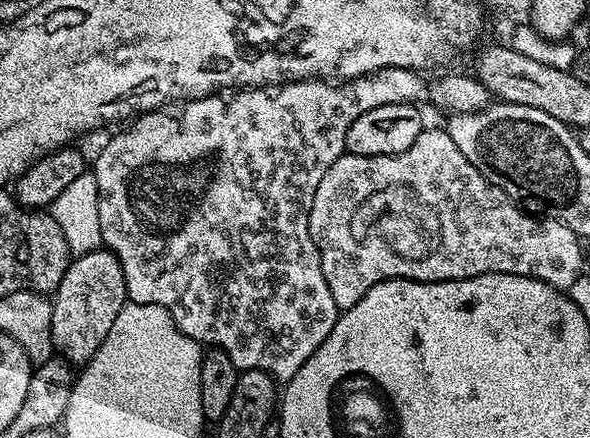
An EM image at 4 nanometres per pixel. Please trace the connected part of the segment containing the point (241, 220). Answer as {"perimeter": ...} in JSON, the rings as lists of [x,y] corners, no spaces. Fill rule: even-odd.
{"perimeter":[[[387,68],[342,84],[332,84],[327,80],[308,80],[288,82],[278,88],[243,88],[230,95],[231,102],[226,102],[223,99],[226,97],[223,96],[198,98],[195,102],[186,103],[176,118],[171,114],[163,114],[167,112],[152,112],[138,117],[132,123],[133,128],[119,133],[108,146],[102,148],[93,167],[97,180],[103,246],[113,251],[121,264],[121,272],[125,272],[128,299],[137,304],[163,306],[171,313],[177,328],[185,332],[185,336],[195,339],[204,347],[225,351],[240,372],[260,370],[276,380],[291,378],[299,371],[301,364],[305,364],[305,360],[309,360],[309,356],[317,352],[325,336],[333,332],[333,324],[341,313],[321,272],[319,249],[313,244],[309,228],[309,212],[313,208],[313,196],[317,196],[317,184],[321,184],[321,176],[325,176],[325,172],[329,172],[332,164],[347,150],[347,133],[353,120],[357,120],[357,116],[365,112],[373,112],[373,108],[381,108],[381,104],[423,104],[426,98],[443,110],[451,110],[447,112],[455,116],[471,116],[488,105],[487,90],[470,73],[447,74],[431,87],[427,87],[423,78],[426,77],[422,73],[413,70]]]}

